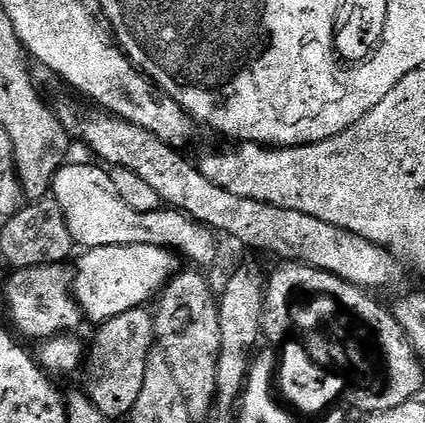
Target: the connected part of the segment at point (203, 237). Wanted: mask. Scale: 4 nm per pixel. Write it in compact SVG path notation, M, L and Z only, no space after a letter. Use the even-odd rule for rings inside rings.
M101 164L63 165L54 177L52 196L60 203L60 211L64 211L64 219L68 223L68 231L72 231L75 246L83 250L113 245L151 245L167 248L183 258L186 256L203 267L210 267L216 259L216 237L210 229L174 208L132 211L132 207L128 207L128 203L116 195L116 186Z

